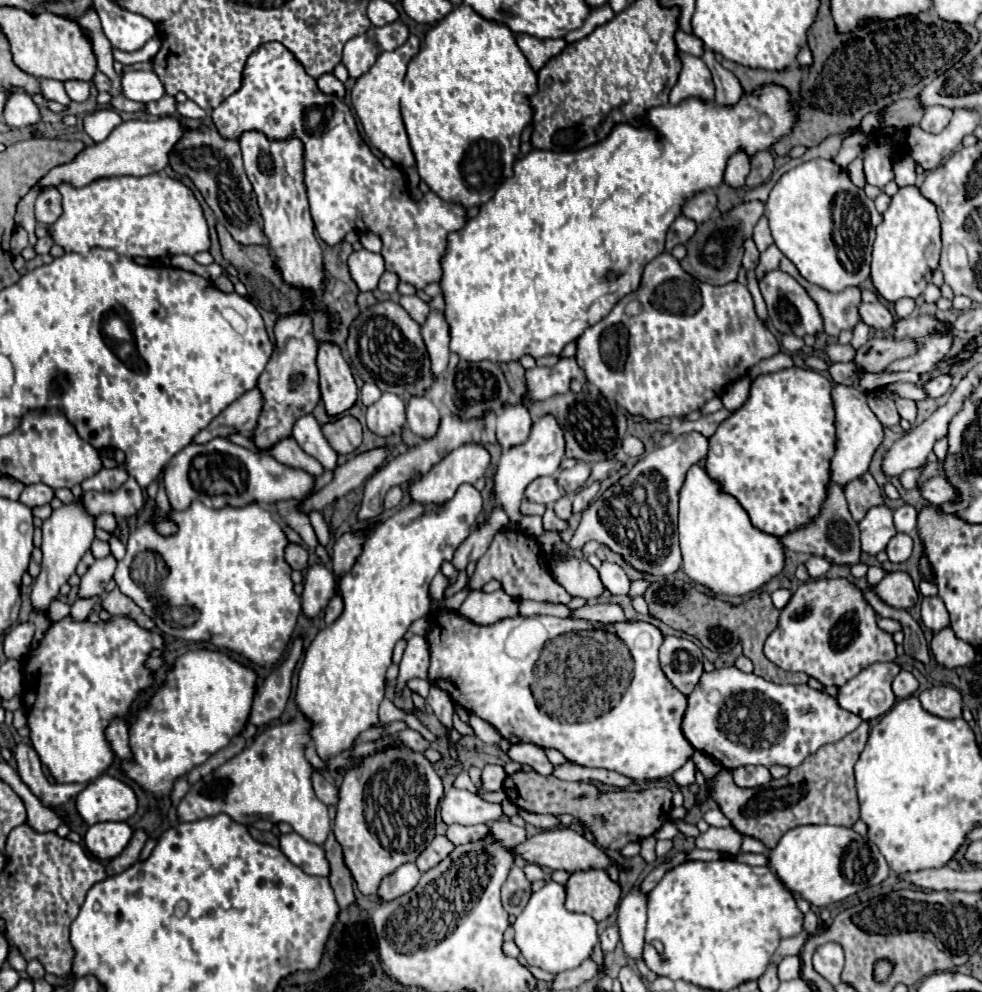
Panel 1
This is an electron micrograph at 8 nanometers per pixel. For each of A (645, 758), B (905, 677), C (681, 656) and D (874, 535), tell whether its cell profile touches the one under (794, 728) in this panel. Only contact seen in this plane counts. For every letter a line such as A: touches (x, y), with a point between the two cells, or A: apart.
A: touches (681, 726)
B: apart
C: touches (697, 684)
D: apart

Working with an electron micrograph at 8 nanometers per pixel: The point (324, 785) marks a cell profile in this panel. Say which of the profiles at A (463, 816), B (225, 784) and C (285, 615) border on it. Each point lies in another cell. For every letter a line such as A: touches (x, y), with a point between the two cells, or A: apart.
A: apart
B: touches (315, 792)
C: apart

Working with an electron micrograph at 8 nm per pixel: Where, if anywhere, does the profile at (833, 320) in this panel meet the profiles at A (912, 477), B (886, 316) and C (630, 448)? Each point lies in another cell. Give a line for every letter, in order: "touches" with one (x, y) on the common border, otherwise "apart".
A: apart
B: touches (858, 311)
C: apart

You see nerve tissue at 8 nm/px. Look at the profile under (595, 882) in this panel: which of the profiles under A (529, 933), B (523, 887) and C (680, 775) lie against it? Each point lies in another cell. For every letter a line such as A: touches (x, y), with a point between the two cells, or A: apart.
A: touches (574, 911)
B: apart
C: apart

